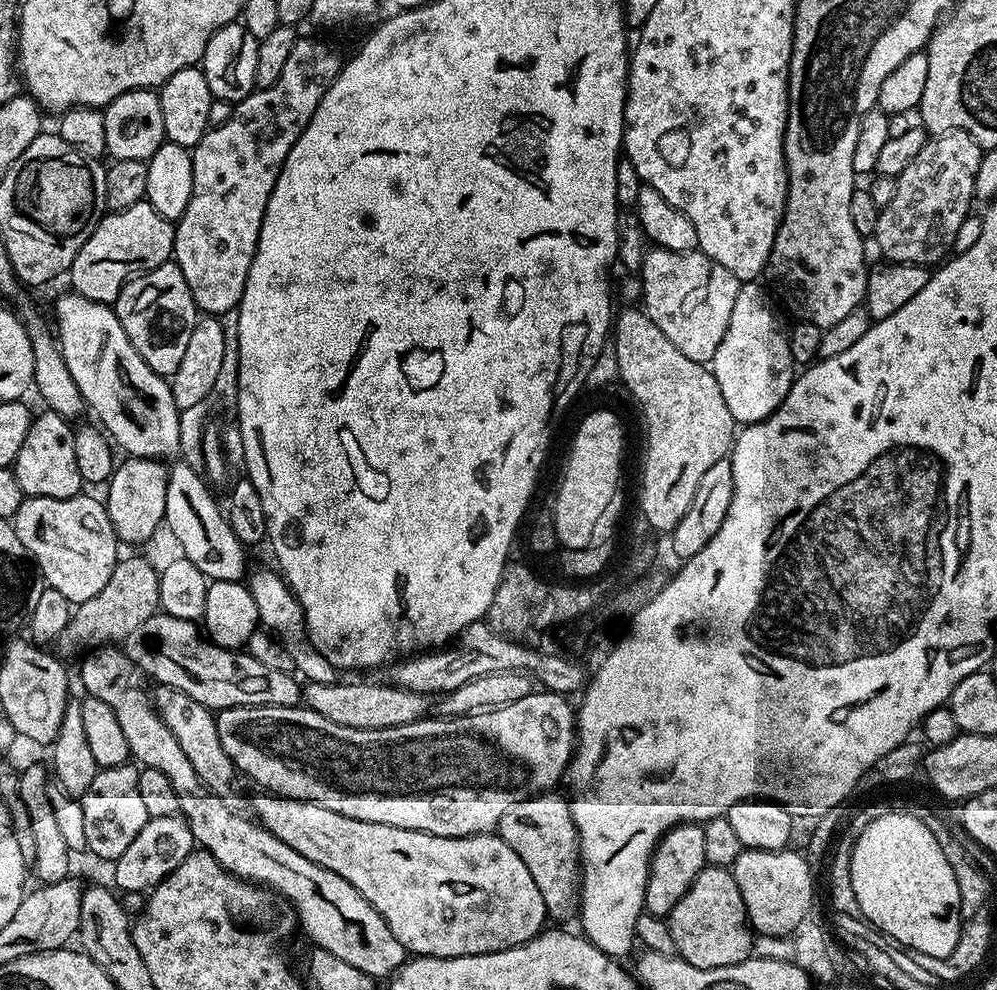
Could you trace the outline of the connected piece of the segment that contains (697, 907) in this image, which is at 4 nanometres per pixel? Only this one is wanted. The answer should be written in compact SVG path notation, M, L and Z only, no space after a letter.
M706 866L701 870L698 878L694 878L694 886L682 894L666 919L670 938L674 938L676 955L690 966L698 966L698 970L734 966L753 955L754 932L748 923L746 902L742 902L738 882L734 882L728 868Z

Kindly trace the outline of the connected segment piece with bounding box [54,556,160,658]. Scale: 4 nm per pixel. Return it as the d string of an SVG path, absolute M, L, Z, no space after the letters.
M128 556L117 559L114 570L110 574L110 582L98 590L94 598L75 605L70 622L66 622L66 630L56 639L54 652L57 657L76 656L80 658L89 650L111 645L113 642L124 642L146 618L150 618L160 607L158 598L158 582L160 573L157 565L143 560L140 556Z

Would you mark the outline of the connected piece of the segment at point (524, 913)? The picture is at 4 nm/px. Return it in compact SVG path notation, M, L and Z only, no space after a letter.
M260 794L252 808L256 811L255 819L271 836L286 842L290 850L298 850L302 858L310 858L310 862L346 878L346 882L382 914L386 926L390 926L390 934L394 934L394 938L402 942L405 953L412 956L477 956L530 942L530 938L545 931L544 920L547 921L549 915L546 902L542 902L542 890L538 890L538 882L534 882L530 870L526 870L526 862L522 862L498 834L435 836L346 818L346 814L326 810L326 806L271 794Z

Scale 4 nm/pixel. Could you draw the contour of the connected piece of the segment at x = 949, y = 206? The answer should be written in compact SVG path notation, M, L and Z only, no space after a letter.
M959 130L945 132L942 136L929 139L928 144L922 146L922 150L918 150L914 160L906 166L906 170L902 170L902 174L895 177L894 198L890 198L890 202L880 209L874 243L877 250L884 255L881 257L885 261L893 264L936 266L957 247L955 244L960 236L960 227L963 226L972 204L974 205L976 175L981 155L980 143L970 134Z

